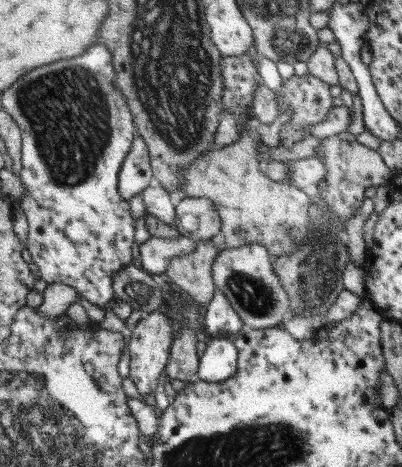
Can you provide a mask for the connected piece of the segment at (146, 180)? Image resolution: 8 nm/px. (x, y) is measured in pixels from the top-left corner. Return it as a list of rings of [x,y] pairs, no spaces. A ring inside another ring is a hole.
[[[137,133],[137,137],[127,155],[119,176],[119,191],[125,201],[131,201],[135,195],[141,194],[145,188],[155,183],[153,165],[149,145]]]

